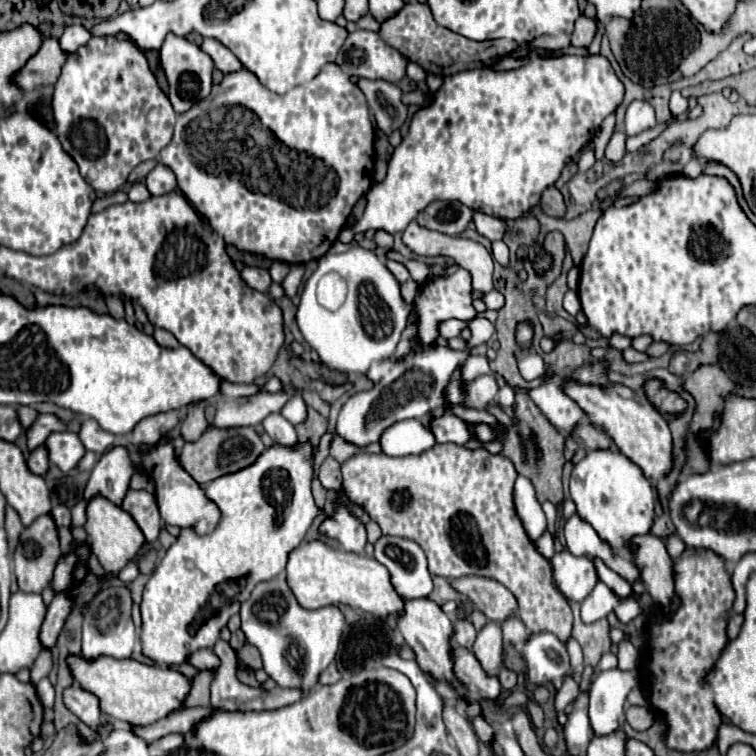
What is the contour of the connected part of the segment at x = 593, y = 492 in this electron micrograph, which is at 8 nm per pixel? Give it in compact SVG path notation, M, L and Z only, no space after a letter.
M615 450L589 452L571 474L571 498L577 506L577 516L591 524L599 538L607 542L615 552L635 554L635 536L651 532L653 512L653 488L643 476L639 466Z

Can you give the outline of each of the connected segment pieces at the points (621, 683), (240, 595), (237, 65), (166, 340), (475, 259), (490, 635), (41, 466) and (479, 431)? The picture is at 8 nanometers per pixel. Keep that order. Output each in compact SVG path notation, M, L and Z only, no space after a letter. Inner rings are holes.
M603 670L591 684L589 718L597 736L607 736L617 730L617 720L623 712L627 694L637 686L639 672Z
M275 444L273 448L265 450L253 466L237 474L227 474L207 484L207 500L215 502L221 510L217 528L205 536L199 536L193 528L183 528L177 540L167 550L167 554L163 556L163 560L153 570L149 582L145 584L141 600L141 648L147 658L151 658L155 664L181 666L187 660L187 656L195 650L215 646L221 628L233 614L239 612L241 604L249 598L253 588L261 580L271 580L285 570L289 552L303 542L311 522L321 514L321 508L317 508L311 494L311 478L313 460L309 444L297 444L295 448ZM265 490L283 492L283 496L289 496L287 512L283 514L279 524L275 506L267 502Z
M205 38L203 40L203 46L201 46L203 52L207 52L211 56L211 60L215 62L215 66L223 72L223 74L229 74L229 72L237 72L243 68L243 64L239 62L239 58L229 50L225 48L219 40L213 40L213 38Z
M155 328L153 338L157 340L157 344L159 344L159 346L165 346L165 348L177 348L177 346L179 346L177 338L175 338L171 332L163 330L163 328Z
M411 222L407 226L407 230L403 232L403 242L417 254L421 256L449 256L453 258L461 268L469 270L471 276L473 276L473 290L481 290L481 292L491 292L493 290L493 256L491 252L475 242L475 240L469 240L469 238L461 238L461 236L447 236L447 234L441 234L441 232L435 232L435 230L427 230L423 226L419 226L417 222Z
M487 622L477 632L473 654L487 674L491 676L499 674L499 670L503 668L503 640L501 640L499 624Z
M39 446L39 448L35 448L33 452L31 452L31 456L29 456L29 460L27 460L27 466L29 466L29 470L31 472L35 472L35 474L47 474L47 470L49 470L49 458L47 458L47 448L45 446Z
M487 424L471 426L471 430L473 430L473 434L477 436L477 440L481 440L481 442L491 442L491 440L495 440L495 432L493 432L493 428L487 426Z

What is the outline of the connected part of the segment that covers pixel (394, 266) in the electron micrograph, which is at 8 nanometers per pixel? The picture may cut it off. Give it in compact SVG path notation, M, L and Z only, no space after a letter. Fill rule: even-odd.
M387 260L385 262L385 266L391 270L391 274L403 284L403 282L407 282L411 276L409 276L409 270L401 264L401 262L395 262L395 260Z

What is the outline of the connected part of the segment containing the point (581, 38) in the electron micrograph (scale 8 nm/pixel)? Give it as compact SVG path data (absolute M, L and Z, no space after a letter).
M579 16L575 22L575 30L571 34L571 44L573 46L589 46L591 40L597 34L597 20L595 18L587 18L587 16Z

